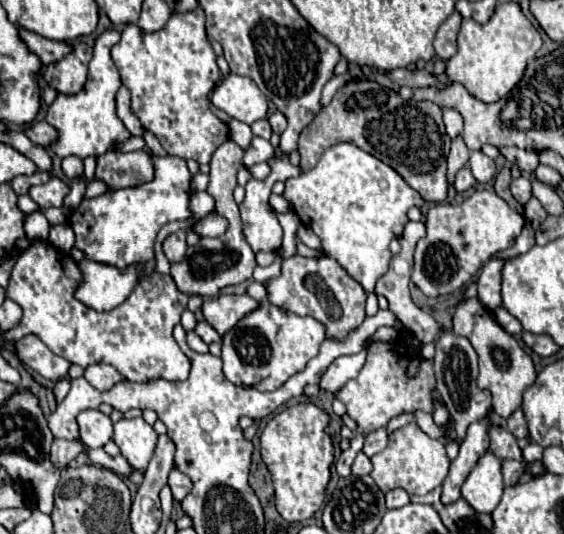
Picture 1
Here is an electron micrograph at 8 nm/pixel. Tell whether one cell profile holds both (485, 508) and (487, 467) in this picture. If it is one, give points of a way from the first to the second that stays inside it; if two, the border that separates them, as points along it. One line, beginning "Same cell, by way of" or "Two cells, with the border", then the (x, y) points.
Same cell, by way of (488, 484)

